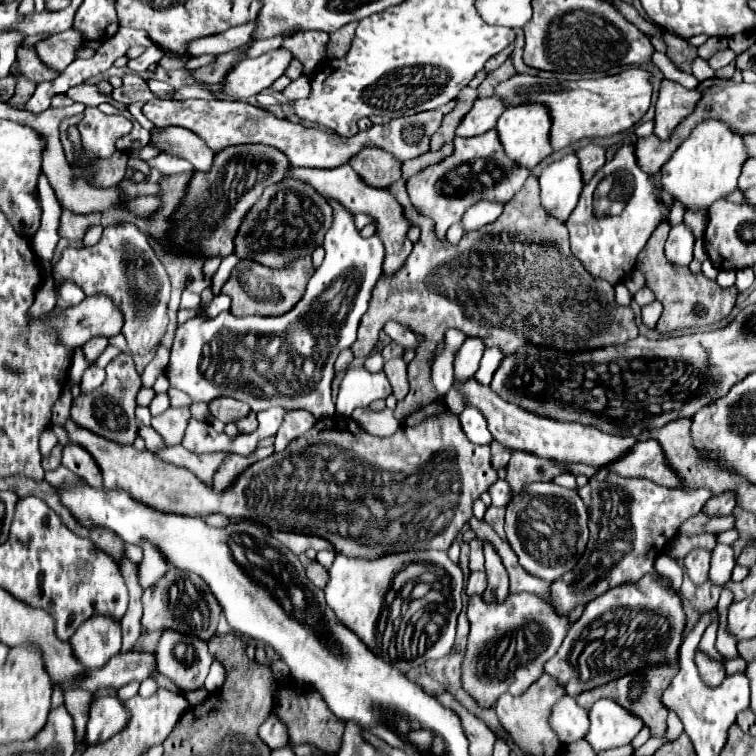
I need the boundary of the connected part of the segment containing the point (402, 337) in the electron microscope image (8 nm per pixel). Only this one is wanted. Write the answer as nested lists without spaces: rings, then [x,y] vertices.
[[[387,322],[385,328],[383,328],[383,332],[385,332],[393,342],[401,344],[403,348],[417,348],[417,346],[419,346],[415,334],[413,334],[409,328],[405,328],[403,324],[399,324],[399,322]]]

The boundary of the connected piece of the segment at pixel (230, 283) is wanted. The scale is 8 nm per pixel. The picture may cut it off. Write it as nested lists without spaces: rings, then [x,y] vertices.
[[[311,256],[303,258],[303,280],[301,280],[299,266],[301,266],[301,262],[295,262],[295,264],[291,264],[291,268],[283,268],[283,270],[263,268],[257,262],[247,262],[247,264],[241,262],[239,266],[235,266],[235,270],[231,272],[229,280],[223,284],[223,290],[221,290],[221,294],[227,294],[231,298],[231,314],[235,314],[235,316],[287,314],[287,310],[291,310],[291,306],[295,306],[295,302],[299,302],[299,298],[303,298],[303,290],[315,272]]]

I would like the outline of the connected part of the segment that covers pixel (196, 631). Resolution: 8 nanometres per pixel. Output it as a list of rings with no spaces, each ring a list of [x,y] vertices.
[[[167,568],[165,576],[143,592],[143,608],[145,608],[145,612],[143,612],[141,624],[143,624],[145,632],[167,628],[167,630],[179,630],[183,634],[197,636],[205,642],[215,636],[219,616],[221,616],[221,606],[213,598],[213,594],[211,594],[209,586],[203,582],[203,578],[199,578],[193,572],[183,572],[177,568]]]

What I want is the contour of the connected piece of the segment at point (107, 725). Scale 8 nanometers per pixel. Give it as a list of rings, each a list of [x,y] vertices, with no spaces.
[[[101,696],[91,704],[89,712],[89,722],[87,722],[87,736],[85,744],[97,744],[105,742],[111,736],[119,734],[129,722],[127,706],[119,702],[115,696]]]

